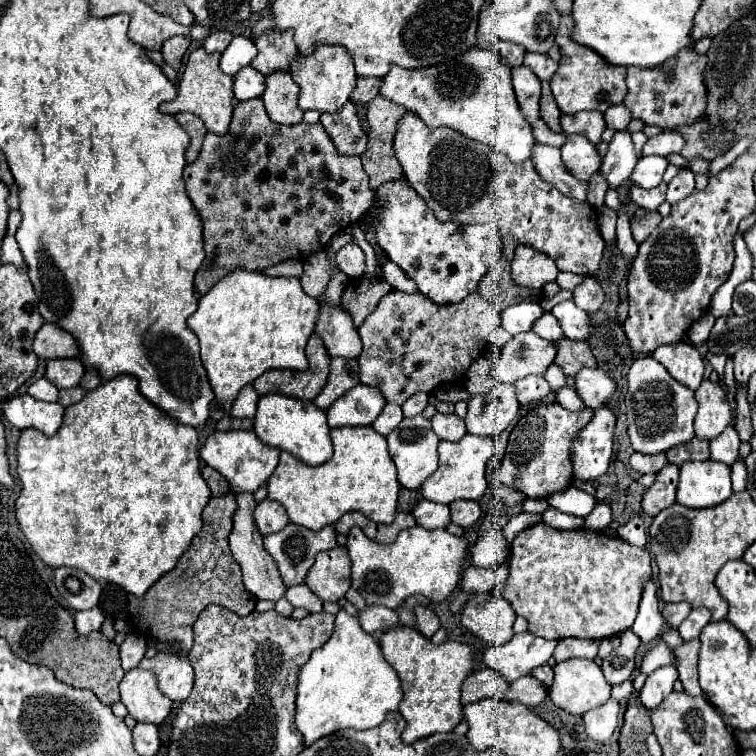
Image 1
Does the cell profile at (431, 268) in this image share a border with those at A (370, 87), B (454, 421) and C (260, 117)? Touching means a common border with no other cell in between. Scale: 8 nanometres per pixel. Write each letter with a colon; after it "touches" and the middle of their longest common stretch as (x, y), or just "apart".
A: apart
B: apart
C: touches (374, 201)

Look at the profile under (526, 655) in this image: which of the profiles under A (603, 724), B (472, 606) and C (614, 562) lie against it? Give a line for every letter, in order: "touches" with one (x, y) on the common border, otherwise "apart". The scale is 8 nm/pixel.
A: apart
B: touches (504, 643)
C: touches (542, 637)

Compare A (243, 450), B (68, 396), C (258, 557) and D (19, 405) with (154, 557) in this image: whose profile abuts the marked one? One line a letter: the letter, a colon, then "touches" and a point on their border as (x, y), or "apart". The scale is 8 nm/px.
A: touches (199, 455)
B: touches (76, 402)
C: apart
D: touches (42, 431)

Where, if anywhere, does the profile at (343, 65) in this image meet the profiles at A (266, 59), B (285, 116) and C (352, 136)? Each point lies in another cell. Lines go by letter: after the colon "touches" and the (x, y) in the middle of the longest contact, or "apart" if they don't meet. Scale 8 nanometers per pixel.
A: touches (293, 61)
B: touches (298, 91)
C: touches (336, 111)

